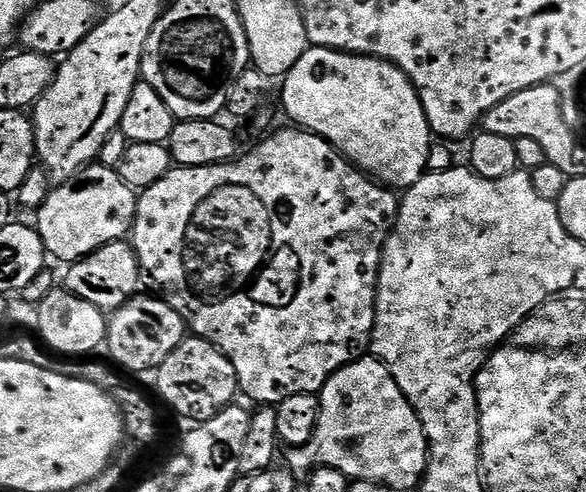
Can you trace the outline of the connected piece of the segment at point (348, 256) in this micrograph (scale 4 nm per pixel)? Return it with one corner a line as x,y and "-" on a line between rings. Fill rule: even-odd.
298,127
287,128
291,129
264,136
264,141
252,153
244,152
234,161
192,169
172,167
161,179
157,179
157,183
153,183
153,187
138,194
135,203
135,224
131,226
129,234
129,240
135,246
139,268
145,274
146,280
148,277
160,289
156,290
167,305
173,307
173,311
183,316
183,321
194,336
204,337
230,359
239,380
242,396
255,401
256,406
277,406
289,399
289,395
318,394
332,373
336,373
350,361
359,360
368,352
371,332
375,326
375,300
383,244
391,234
391,228
394,227
399,214
400,198
388,186
352,165
316,133
308,133
307,130

